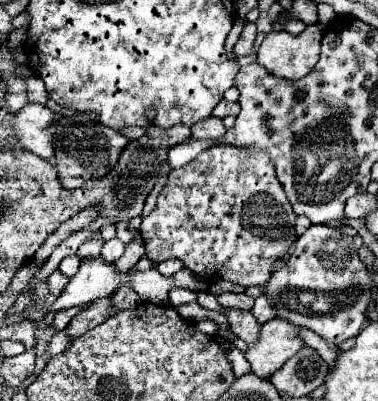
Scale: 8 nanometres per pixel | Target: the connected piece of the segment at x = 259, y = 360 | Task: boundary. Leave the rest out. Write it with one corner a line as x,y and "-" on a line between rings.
276,317
262,325
260,339
254,345
248,345
244,355
258,377
268,377
302,347
306,347
306,343
300,337
300,327

